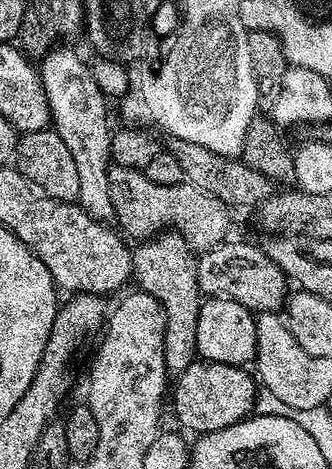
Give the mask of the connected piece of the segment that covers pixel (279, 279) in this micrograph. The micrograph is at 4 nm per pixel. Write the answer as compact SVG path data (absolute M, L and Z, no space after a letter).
M234 238L198 257L197 282L204 297L228 296L256 314L282 309L289 295L287 276L266 256L262 247L258 243L246 244L245 241Z

